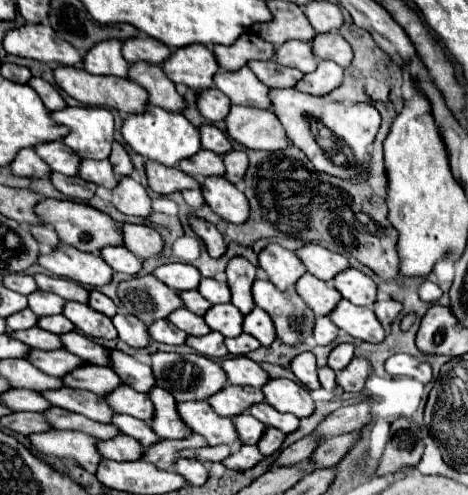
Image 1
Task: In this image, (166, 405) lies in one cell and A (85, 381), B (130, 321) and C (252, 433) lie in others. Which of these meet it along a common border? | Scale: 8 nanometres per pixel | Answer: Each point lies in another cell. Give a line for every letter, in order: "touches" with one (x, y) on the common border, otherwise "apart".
A: apart
B: apart
C: apart

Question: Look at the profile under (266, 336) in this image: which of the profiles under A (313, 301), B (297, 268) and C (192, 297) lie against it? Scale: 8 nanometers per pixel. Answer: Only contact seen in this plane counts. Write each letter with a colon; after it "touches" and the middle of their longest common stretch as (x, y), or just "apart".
A: apart
B: apart
C: apart

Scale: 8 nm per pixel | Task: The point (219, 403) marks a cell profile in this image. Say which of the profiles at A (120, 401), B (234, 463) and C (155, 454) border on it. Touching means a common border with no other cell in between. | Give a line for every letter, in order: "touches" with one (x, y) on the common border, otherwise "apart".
A: apart
B: apart
C: apart

